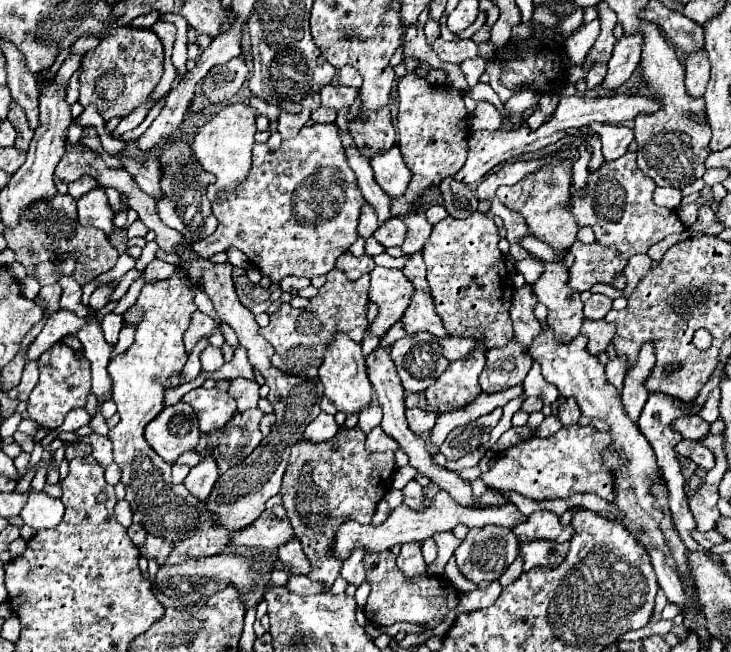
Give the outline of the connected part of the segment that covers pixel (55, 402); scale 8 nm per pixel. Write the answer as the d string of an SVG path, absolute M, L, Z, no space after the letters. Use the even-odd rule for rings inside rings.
M56 342L40 356L38 370L40 380L28 398L28 414L44 428L58 428L70 410L86 406L86 398L90 394L90 362L84 358L84 354L78 354L70 346Z

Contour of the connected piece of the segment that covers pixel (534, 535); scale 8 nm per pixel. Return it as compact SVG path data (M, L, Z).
M534 512L524 522L510 528L518 538L518 544L534 542L534 540L554 540L566 542L572 538L572 528L562 526L560 518L552 512Z

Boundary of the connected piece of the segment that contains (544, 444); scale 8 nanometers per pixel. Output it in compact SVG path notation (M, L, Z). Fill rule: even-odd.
M576 424L563 427L558 434L550 438L532 436L530 440L504 450L496 456L494 466L480 478L488 488L514 490L532 500L572 498L574 494L590 492L612 502L612 473L603 468L602 458L610 442L612 439L607 432L598 432L592 426Z

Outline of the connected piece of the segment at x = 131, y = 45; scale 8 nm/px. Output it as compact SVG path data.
M120 28L114 36L106 36L100 44L86 52L80 60L80 98L78 102L86 108L90 102L98 108L104 120L124 118L134 108L150 100L150 94L162 78L164 50L160 38L152 30Z

